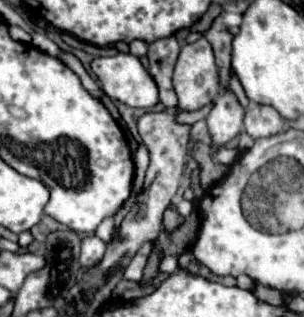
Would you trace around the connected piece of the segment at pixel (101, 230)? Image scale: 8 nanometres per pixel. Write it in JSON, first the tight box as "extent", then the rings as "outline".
{"extent":[95,217,116,243],"outline":[[[110,217],[110,219],[104,219],[97,227],[95,235],[102,239],[104,243],[114,241],[114,239],[116,239],[116,235],[114,235],[114,219],[112,219],[112,217]]]}

